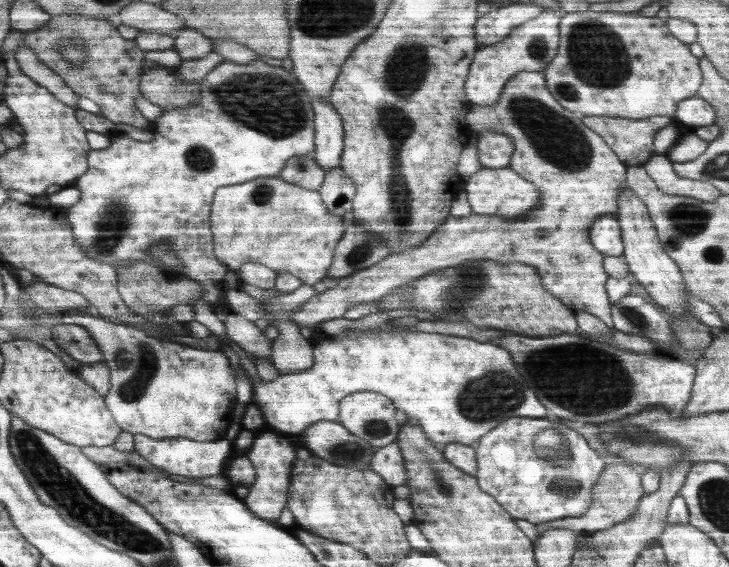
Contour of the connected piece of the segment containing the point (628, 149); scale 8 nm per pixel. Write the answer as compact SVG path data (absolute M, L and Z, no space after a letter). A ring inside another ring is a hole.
M590 115L583 116L581 122L600 134L614 154L629 168L643 166L654 155L654 136L670 120L658 117L630 120Z

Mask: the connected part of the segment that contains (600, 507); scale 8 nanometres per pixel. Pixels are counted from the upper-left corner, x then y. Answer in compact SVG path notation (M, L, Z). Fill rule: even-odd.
M611 463L606 465L598 481L594 483L593 500L590 508L578 516L574 522L560 522L560 528L570 528L576 533L585 532L594 533L600 530L610 529L612 526L621 524L634 517L634 512L638 510L641 499L645 496L644 487L642 487L641 478L644 476L642 470L635 465L626 465L624 463Z

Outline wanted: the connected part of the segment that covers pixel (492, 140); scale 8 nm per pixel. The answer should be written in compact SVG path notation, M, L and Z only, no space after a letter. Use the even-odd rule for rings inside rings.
M482 131L478 134L478 158L484 168L500 169L510 165L514 139L506 133Z

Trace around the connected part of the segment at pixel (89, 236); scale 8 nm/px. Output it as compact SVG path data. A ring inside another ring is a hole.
M225 60L202 80L200 97L201 100L190 109L166 111L152 122L154 139L148 142L112 133L112 148L92 149L90 168L75 185L82 190L82 199L68 208L68 218L76 242L90 258L102 264L112 264L117 269L132 262L146 262L177 280L190 278L204 291L189 305L194 307L196 302L202 302L212 307L220 300L225 301L230 292L243 287L236 271L222 264L214 250L212 206L216 192L222 187L258 178L279 177L290 158L312 154L316 148L316 112L313 111L312 98L292 72L261 60L251 64ZM158 242L170 246L170 254L180 260L180 267L154 261L150 246Z

